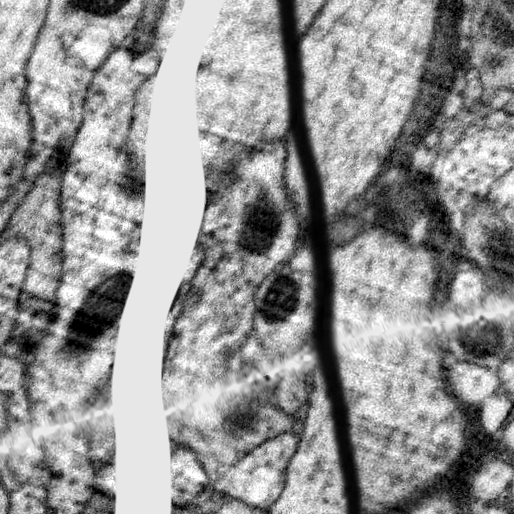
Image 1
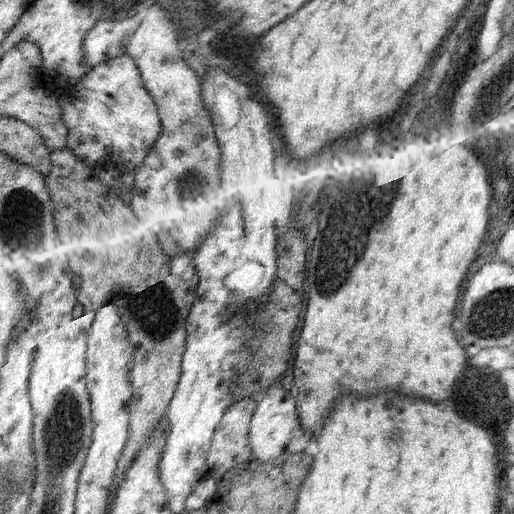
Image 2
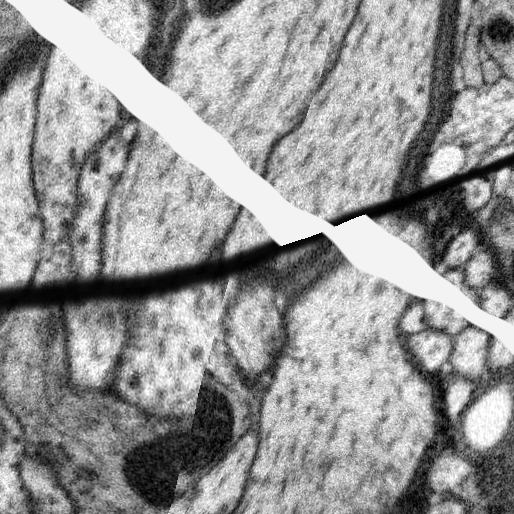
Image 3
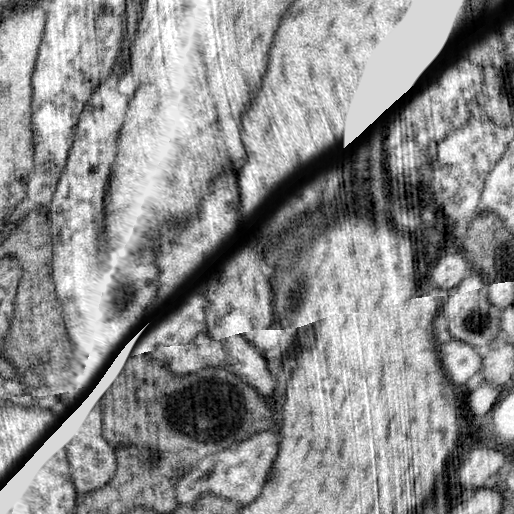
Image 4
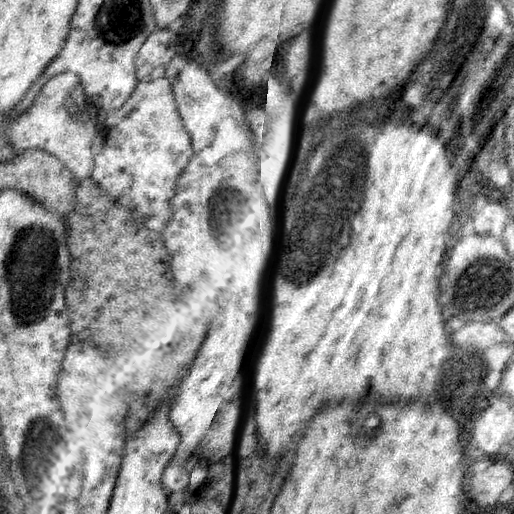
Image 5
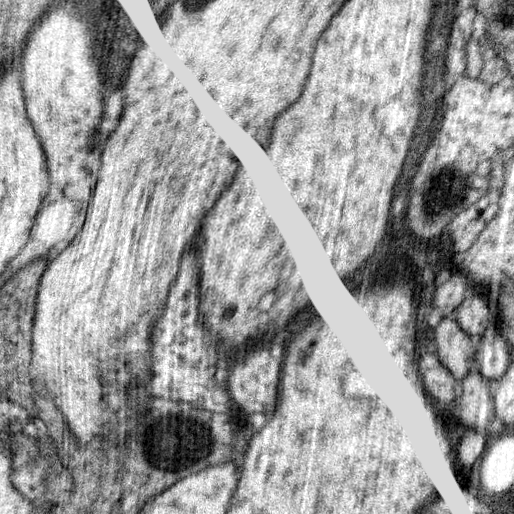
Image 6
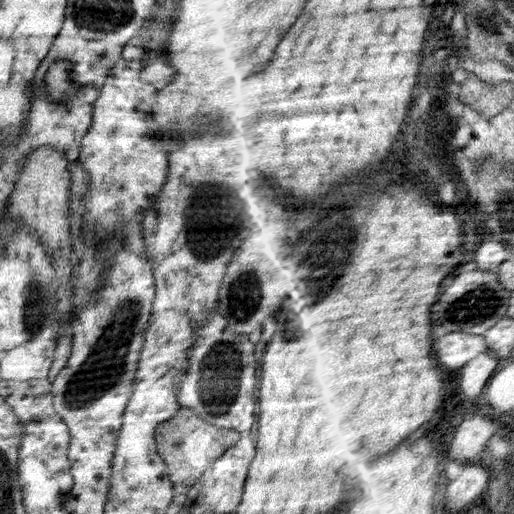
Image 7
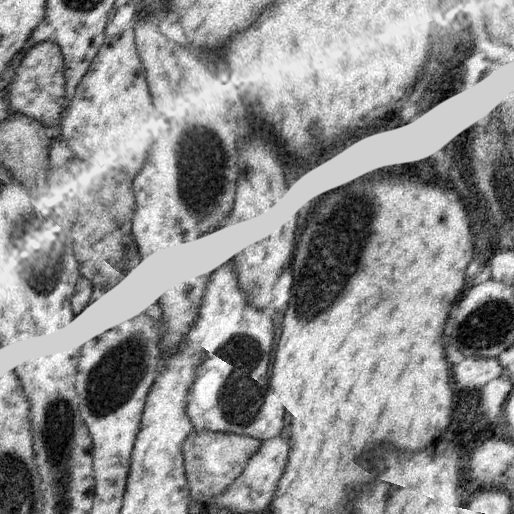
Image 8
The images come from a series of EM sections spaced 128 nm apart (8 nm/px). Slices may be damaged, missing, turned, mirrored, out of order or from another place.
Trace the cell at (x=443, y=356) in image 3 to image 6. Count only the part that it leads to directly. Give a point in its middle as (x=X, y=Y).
(x=437, y=382)

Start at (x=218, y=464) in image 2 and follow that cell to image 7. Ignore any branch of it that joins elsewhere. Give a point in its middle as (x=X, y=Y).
(x=189, y=445)

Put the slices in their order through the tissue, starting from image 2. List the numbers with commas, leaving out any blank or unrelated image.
2, 5, 8, 7, 1, 4, 3, 6

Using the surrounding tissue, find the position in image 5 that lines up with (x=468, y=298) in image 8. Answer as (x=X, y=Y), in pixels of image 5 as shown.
(x=451, y=262)

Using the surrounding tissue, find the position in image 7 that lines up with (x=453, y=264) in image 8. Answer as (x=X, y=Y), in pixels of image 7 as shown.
(x=451, y=246)

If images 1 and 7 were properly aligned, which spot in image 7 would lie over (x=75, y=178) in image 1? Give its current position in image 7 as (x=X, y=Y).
(x=79, y=177)

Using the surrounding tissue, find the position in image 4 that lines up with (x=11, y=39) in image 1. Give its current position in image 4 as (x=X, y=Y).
(x=11, y=55)

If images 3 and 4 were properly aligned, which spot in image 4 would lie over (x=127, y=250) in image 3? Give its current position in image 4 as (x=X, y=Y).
(x=125, y=205)

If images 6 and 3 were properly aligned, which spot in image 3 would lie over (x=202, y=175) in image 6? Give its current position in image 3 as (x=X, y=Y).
(x=210, y=226)

